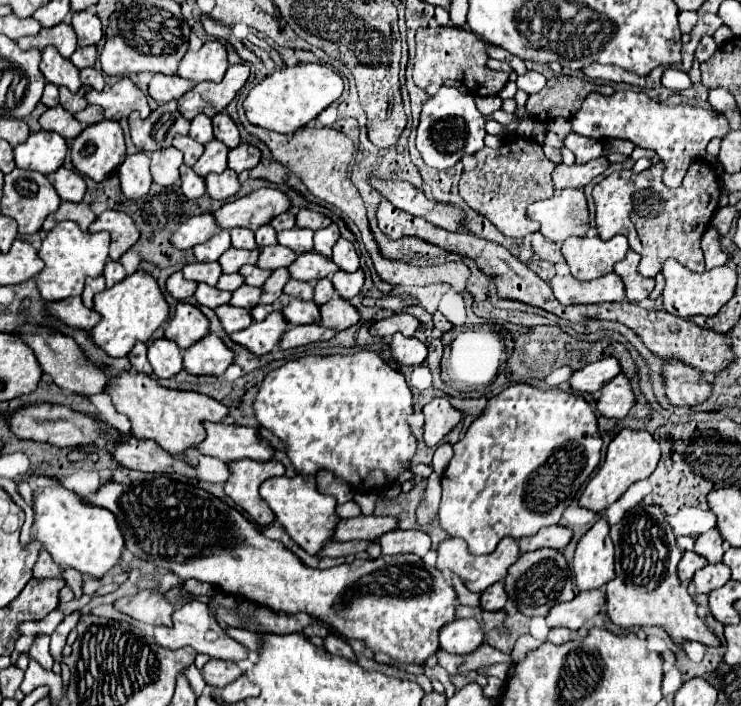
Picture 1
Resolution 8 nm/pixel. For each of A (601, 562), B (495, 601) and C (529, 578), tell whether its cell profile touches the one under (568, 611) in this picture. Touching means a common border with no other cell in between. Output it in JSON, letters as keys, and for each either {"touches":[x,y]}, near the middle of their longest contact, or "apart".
{"A":{"touches":[590,590]},"B":"apart","C":{"touches":[558,604]}}

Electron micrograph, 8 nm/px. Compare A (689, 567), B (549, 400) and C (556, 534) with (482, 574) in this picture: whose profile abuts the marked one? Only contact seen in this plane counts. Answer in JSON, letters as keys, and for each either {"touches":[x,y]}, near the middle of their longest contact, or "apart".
{"A":"apart","B":{"touches":[482,554]},"C":{"touches":[518,547]}}

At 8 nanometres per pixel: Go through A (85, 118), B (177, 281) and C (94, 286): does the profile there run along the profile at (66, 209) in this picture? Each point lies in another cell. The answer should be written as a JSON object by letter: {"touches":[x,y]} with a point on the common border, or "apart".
{"A":"apart","B":"apart","C":"apart"}

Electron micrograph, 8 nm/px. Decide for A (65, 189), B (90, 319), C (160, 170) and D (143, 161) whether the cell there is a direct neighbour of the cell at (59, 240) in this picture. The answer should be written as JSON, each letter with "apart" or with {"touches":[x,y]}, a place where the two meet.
{"A":"apart","B":{"touches":[63,299]},"C":"apart","D":"apart"}

